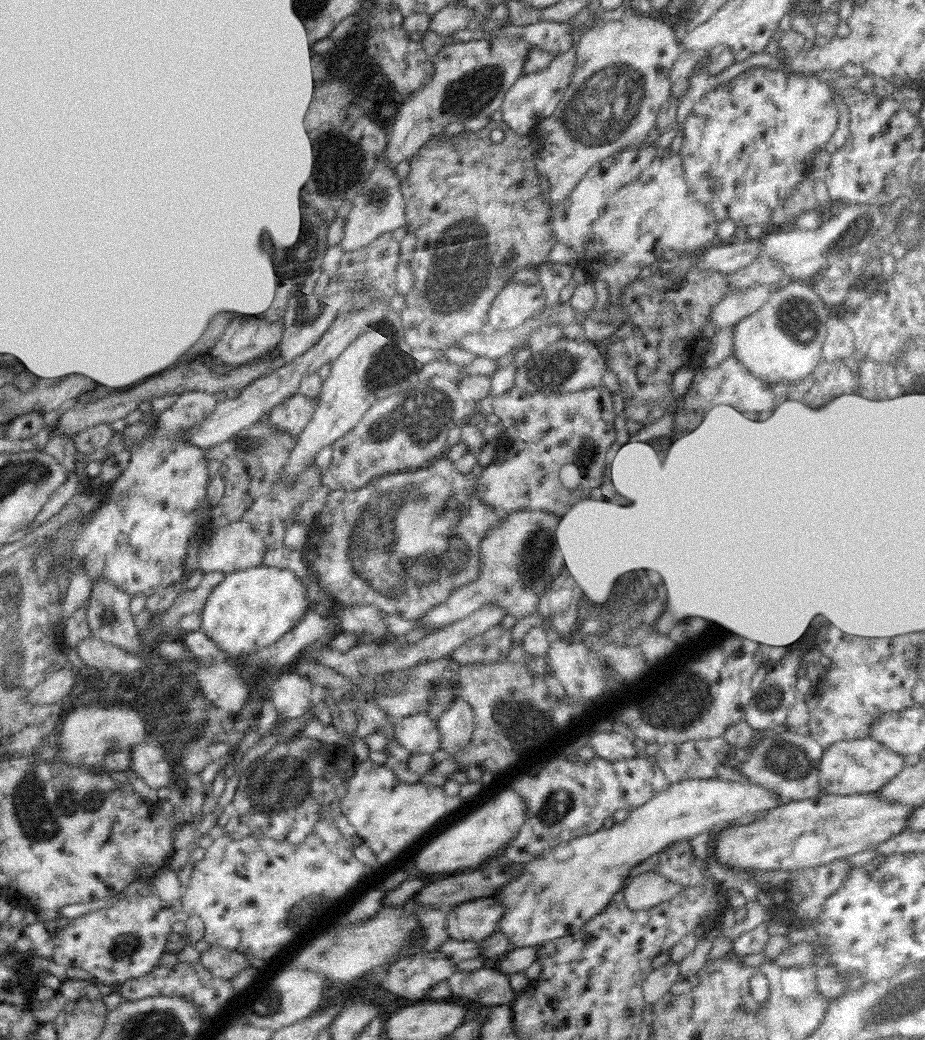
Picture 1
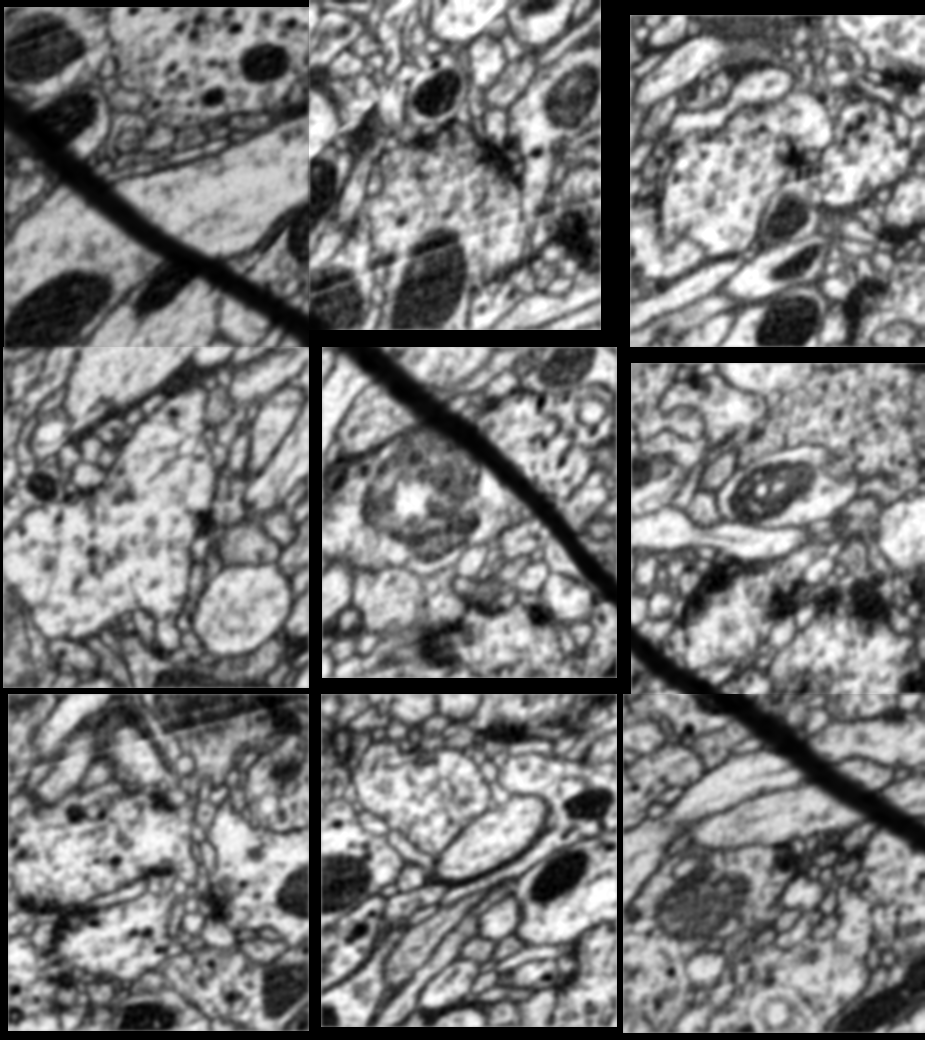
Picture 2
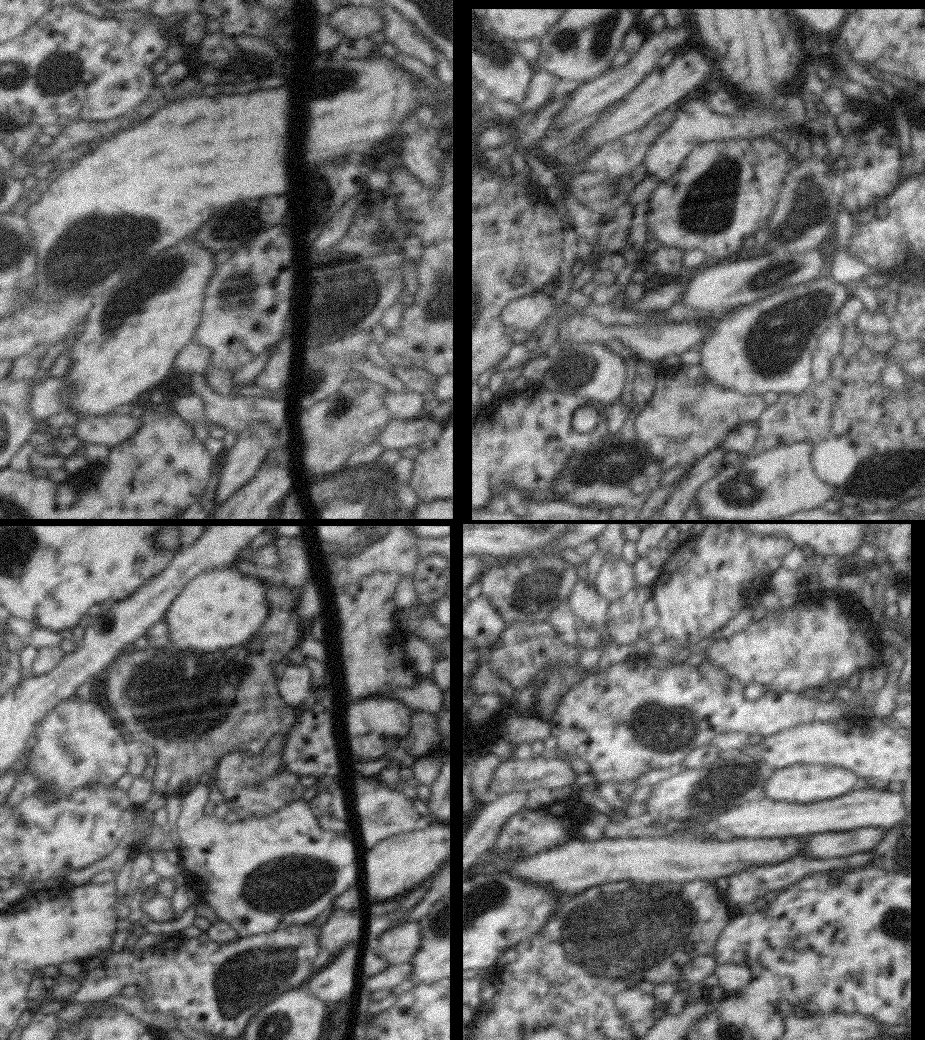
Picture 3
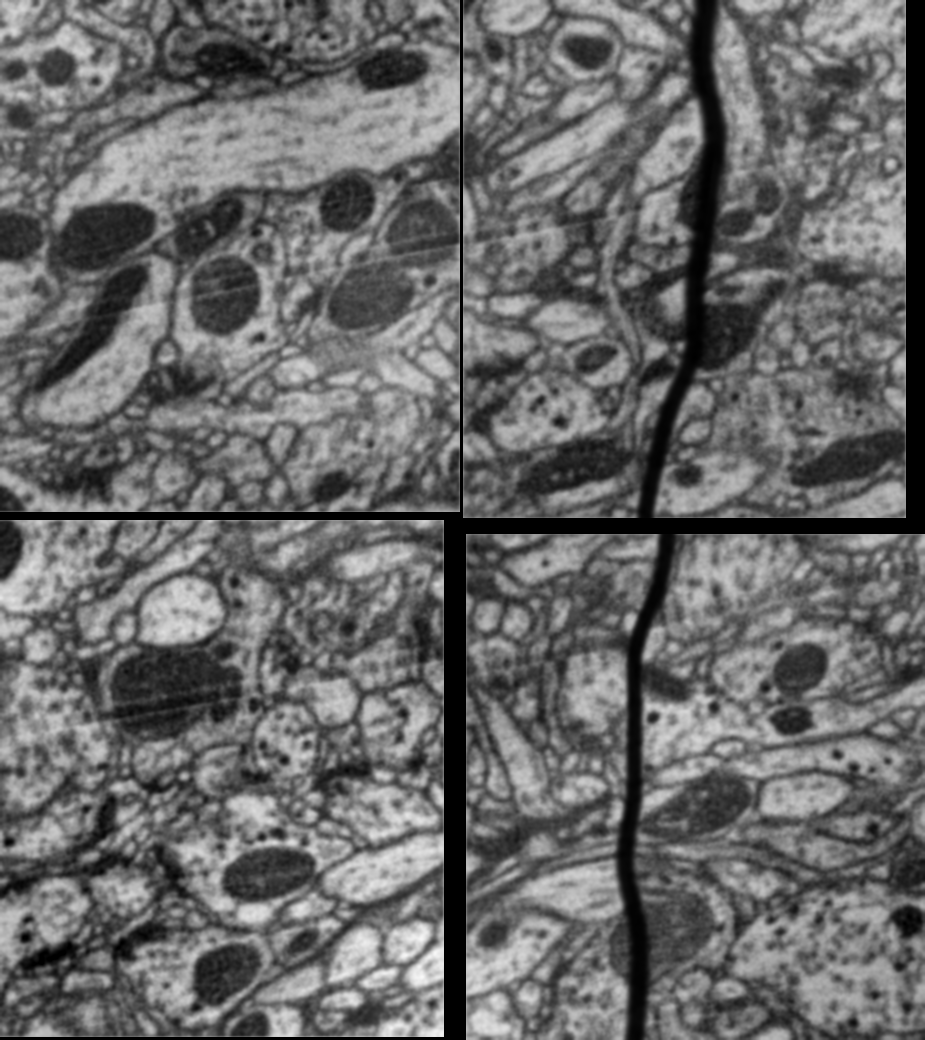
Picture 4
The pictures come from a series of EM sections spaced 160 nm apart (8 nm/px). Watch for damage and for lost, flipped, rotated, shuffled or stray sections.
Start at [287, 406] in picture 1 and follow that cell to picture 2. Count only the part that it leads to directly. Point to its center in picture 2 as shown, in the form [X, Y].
[277, 416]

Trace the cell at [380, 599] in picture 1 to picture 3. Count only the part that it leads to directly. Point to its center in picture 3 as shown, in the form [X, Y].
[359, 514]

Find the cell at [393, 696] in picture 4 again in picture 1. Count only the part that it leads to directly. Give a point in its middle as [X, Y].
[457, 726]

